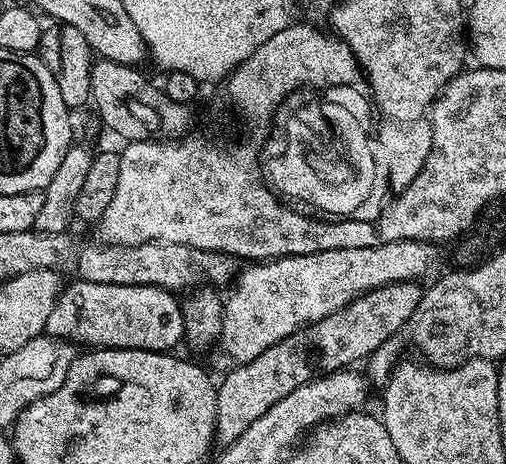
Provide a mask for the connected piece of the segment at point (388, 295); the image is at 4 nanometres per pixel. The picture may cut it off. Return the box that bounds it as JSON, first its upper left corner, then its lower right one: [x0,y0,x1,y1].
[215,282,423,447]

